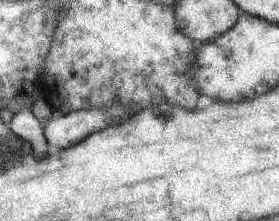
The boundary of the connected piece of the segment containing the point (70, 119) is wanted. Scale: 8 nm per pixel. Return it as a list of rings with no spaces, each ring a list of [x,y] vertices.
[[[117,103],[115,106],[111,106],[110,108],[73,110],[65,115],[54,115],[48,119],[46,123],[43,123],[43,135],[45,136],[45,139],[50,147],[55,147],[62,150],[77,144],[78,141],[84,140],[85,137],[87,137],[90,133],[122,122],[129,116],[136,113],[137,112],[133,112],[119,103]]]

